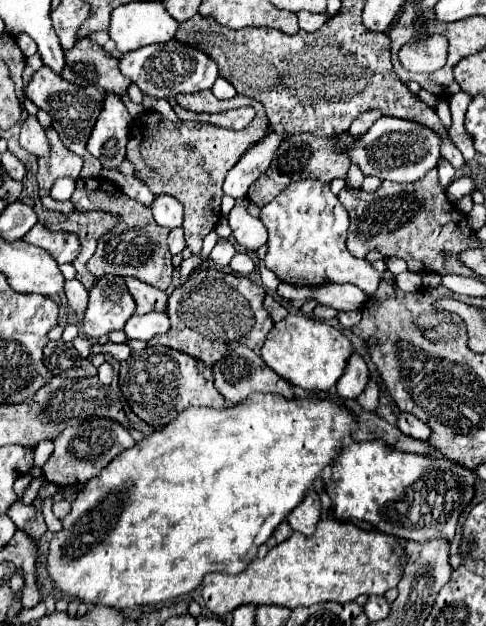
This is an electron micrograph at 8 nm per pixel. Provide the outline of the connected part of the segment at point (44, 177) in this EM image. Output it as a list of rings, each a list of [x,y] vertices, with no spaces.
[[[47,129],[47,137],[51,141],[51,155],[39,159],[39,171],[37,171],[37,183],[43,193],[51,191],[53,183],[61,177],[71,177],[79,181],[79,173],[83,169],[83,159],[63,145],[55,129]]]

